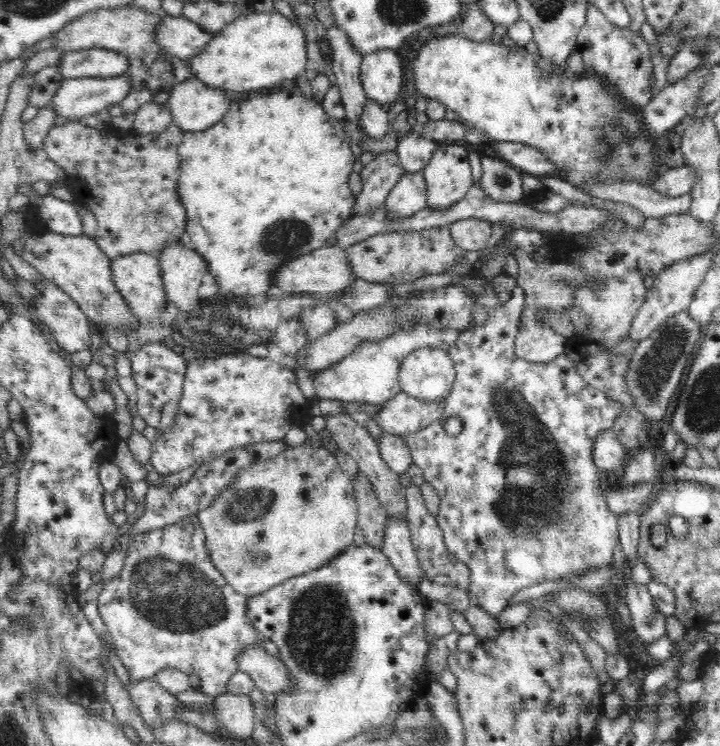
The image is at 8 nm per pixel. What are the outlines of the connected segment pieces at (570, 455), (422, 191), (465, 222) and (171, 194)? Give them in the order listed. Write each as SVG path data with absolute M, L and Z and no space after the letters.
M513 288L511 297L503 302L501 306L490 309L487 319L483 324L476 325L459 335L458 340L451 346L447 353L453 360L455 368L455 381L449 396L444 400L444 418L460 418L462 421L462 432L458 436L450 436L443 429L442 421L434 422L419 432L406 436L403 442L407 444L413 459L413 464L422 468L425 482L436 489L440 496L440 508L437 514L437 524L443 533L443 542L450 552L453 552L458 560L464 561L470 569L470 588L466 594L470 604L479 606L488 611L490 615L498 616L509 604L508 601L522 588L532 584L544 582L544 580L556 580L569 574L579 574L586 570L612 564L612 556L616 546L619 544L618 516L612 513L606 505L606 497L599 486L598 478L602 473L594 463L594 445L596 438L604 430L613 430L614 420L624 407L620 403L607 398L606 394L588 384L582 375L576 371L576 364L568 357L558 355L554 360L547 363L531 363L522 357L516 356L515 338L519 333L521 316L525 307L525 294L522 288Z
M403 172L400 180L385 201L387 216L393 220L414 216L427 206L426 181L422 172L408 174Z
M460 219L449 225L453 241L464 251L477 251L487 248L492 223L484 219Z
M78 121L54 125L48 130L42 144L44 152L48 159L64 169L75 202L87 206L95 215L98 226L93 239L110 260L133 252L157 254L172 243L179 242L184 234L186 210L177 190L180 176L177 148L185 133L180 127L171 124L162 132L118 138L110 136L105 129L98 130Z

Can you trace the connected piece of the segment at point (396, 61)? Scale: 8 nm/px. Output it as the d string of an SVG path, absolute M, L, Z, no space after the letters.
M379 51L363 56L360 80L368 98L384 106L398 100L402 90L402 62L397 51Z

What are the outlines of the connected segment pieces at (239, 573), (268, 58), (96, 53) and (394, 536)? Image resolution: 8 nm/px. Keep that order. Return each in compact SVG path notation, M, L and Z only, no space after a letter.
M302 443L298 446L287 446L286 450L277 456L274 456L266 462L260 464L251 464L242 468L236 474L232 482L214 499L214 502L204 510L197 512L198 520L206 536L206 548L208 551L208 558L214 564L214 567L224 575L228 584L236 590L237 593L246 595L247 597L256 596L266 592L268 588L276 586L300 574L306 574L308 571L316 570L325 563L329 563L333 558L336 558L346 547L354 544L354 532L358 527L358 503L356 503L355 488L353 481L341 469L335 458L328 449L319 444L306 445Z
M277 10L249 11L246 16L236 18L220 32L214 33L212 42L200 55L185 61L192 69L190 78L198 79L212 88L242 94L252 89L294 84L296 77L306 73L307 42L300 25Z
M90 48L78 51L65 52L59 64L54 65L60 69L64 79L85 79L88 77L113 77L125 74L130 67L126 56L104 48Z
M388 516L388 522L385 540L380 549L388 557L401 580L408 582L413 590L418 590L425 576L412 545L408 522L391 516Z

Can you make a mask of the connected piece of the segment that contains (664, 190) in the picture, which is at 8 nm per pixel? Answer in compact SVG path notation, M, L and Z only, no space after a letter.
M684 164L660 174L652 187L658 195L679 198L691 192L696 179L697 174L693 172L692 167Z

